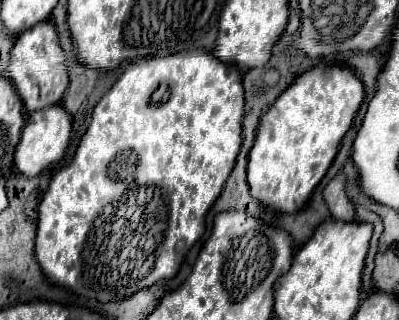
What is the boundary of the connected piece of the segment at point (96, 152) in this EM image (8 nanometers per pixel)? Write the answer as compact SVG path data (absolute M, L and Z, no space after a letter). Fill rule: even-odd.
M186 50L186 52L176 52L176 54L170 54L164 58L130 64L126 68L126 72L118 78L118 82L102 96L102 100L92 110L92 122L76 148L76 156L72 158L72 162L68 166L60 168L54 174L48 190L42 196L42 202L38 206L36 260L38 260L44 276L50 282L66 286L84 298L94 298L100 302L120 300L120 298L126 298L128 294L134 294L142 288L152 286L158 280L174 278L186 252L204 234L204 216L206 216L208 208L216 202L216 198L220 196L222 186L234 168L234 162L236 162L236 156L238 156L238 150L242 144L242 116L244 116L244 88L242 88L242 76L240 76L238 66L224 64L204 50ZM160 84L168 86L170 96L166 102L152 104L152 94L158 90Z

